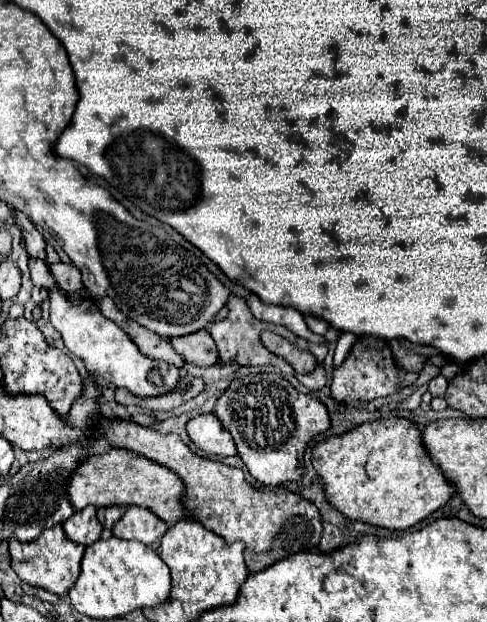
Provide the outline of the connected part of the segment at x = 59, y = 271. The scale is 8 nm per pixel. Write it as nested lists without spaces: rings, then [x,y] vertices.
[[[57,263],[57,265],[53,265],[53,277],[55,277],[57,285],[69,295],[83,289],[81,273],[73,263]]]

